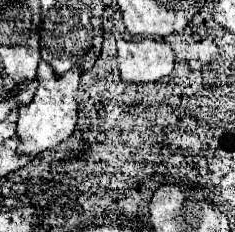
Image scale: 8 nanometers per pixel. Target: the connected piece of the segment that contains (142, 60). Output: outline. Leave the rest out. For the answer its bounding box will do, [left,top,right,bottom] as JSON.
[119,39,175,83]

